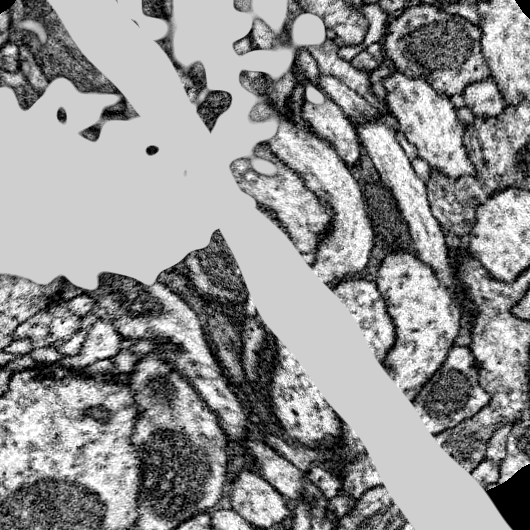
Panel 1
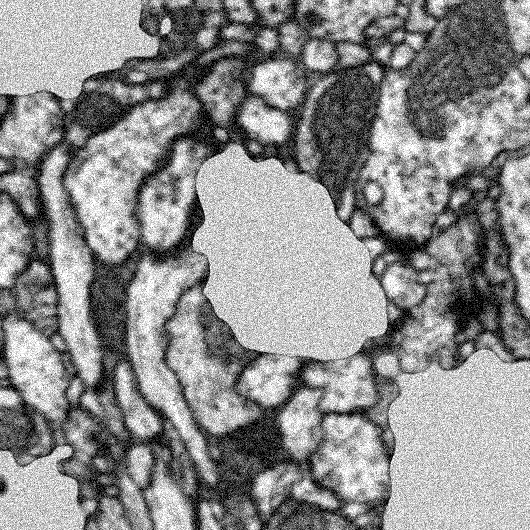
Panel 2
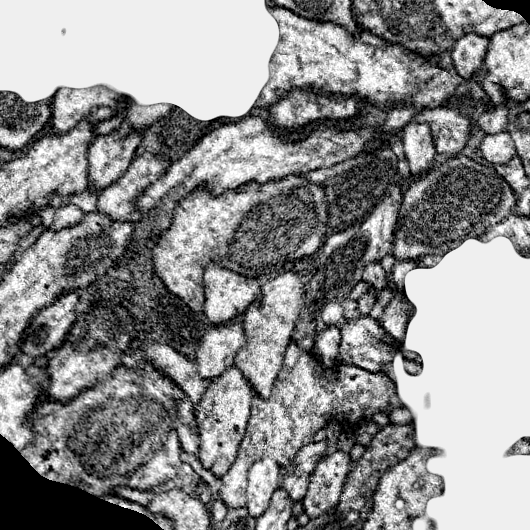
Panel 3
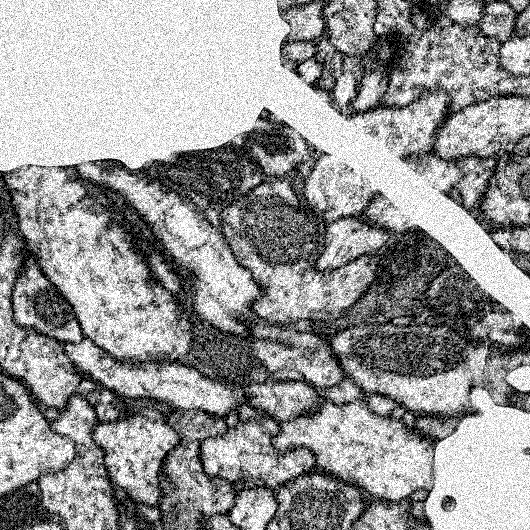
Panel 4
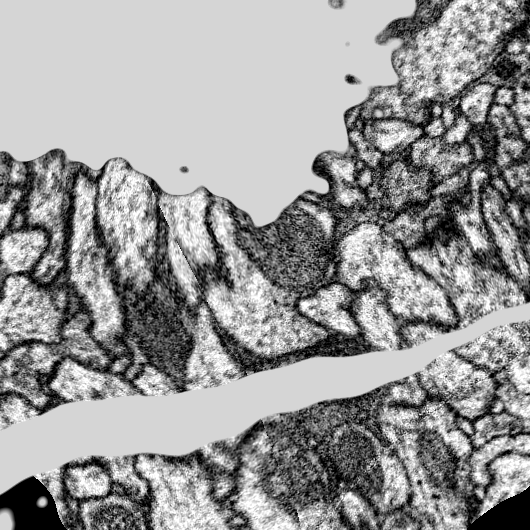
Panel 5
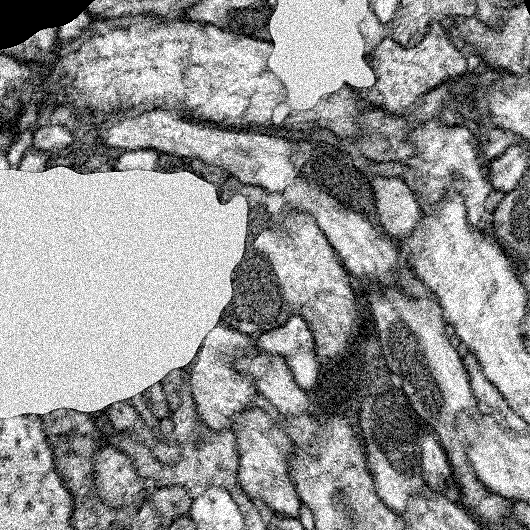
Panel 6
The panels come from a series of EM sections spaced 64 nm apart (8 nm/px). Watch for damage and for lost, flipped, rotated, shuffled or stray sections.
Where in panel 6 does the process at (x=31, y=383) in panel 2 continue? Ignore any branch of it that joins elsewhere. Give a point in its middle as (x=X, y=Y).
(x=450, y=160)

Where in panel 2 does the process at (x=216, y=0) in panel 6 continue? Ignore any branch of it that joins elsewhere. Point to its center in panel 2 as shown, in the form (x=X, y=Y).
(x=91, y=104)

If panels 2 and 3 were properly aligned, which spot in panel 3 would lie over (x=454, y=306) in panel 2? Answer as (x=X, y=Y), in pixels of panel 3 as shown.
(x=343, y=422)

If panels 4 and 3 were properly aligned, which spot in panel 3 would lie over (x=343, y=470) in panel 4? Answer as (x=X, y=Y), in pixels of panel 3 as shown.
(x=40, y=143)

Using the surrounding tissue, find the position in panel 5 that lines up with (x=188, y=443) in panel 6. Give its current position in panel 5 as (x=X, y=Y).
(x=477, y=300)

